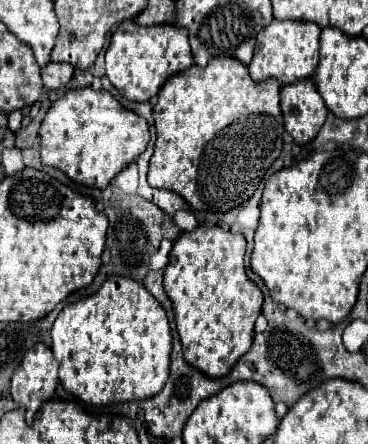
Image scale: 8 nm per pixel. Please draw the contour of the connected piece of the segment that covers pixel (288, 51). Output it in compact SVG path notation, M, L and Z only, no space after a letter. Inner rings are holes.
M273 19L271 25L267 25L257 35L253 61L249 65L251 79L259 83L273 77L281 85L287 85L287 83L295 83L297 79L311 77L319 63L319 35L321 35L321 29L315 23Z

